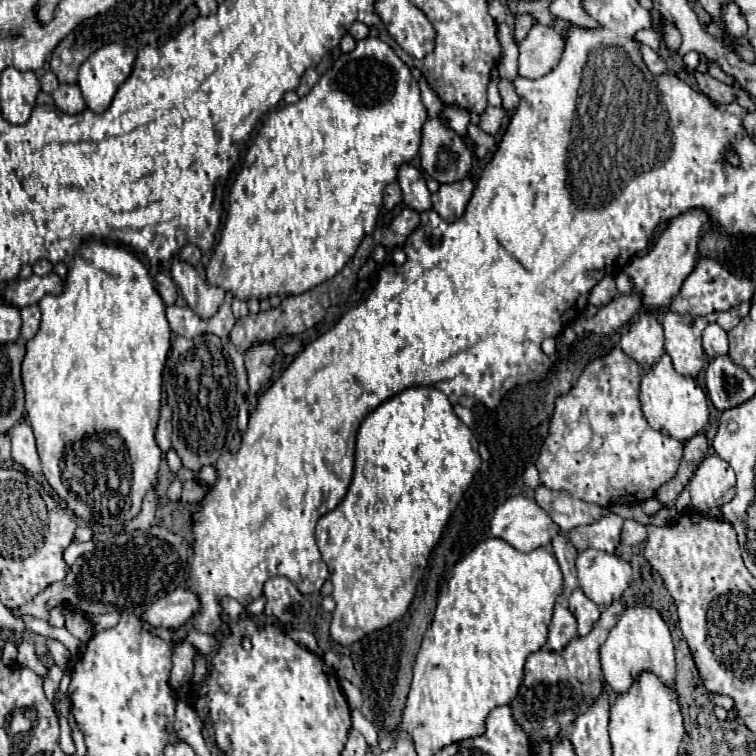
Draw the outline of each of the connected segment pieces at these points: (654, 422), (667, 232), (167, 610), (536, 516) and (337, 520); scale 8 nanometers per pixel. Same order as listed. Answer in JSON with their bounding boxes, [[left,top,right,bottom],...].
[[640,353,708,441],[624,209,710,307],[142,587,198,627],[490,495,560,553],[316,387,480,645]]

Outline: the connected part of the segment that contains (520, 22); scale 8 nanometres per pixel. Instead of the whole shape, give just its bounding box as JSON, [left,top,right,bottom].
[514,15,534,43]

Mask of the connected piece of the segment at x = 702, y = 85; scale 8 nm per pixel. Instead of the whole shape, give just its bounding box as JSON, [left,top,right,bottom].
[694,73,736,105]

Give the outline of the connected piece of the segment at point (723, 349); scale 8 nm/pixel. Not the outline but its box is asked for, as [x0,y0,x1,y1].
[702,323,728,359]

